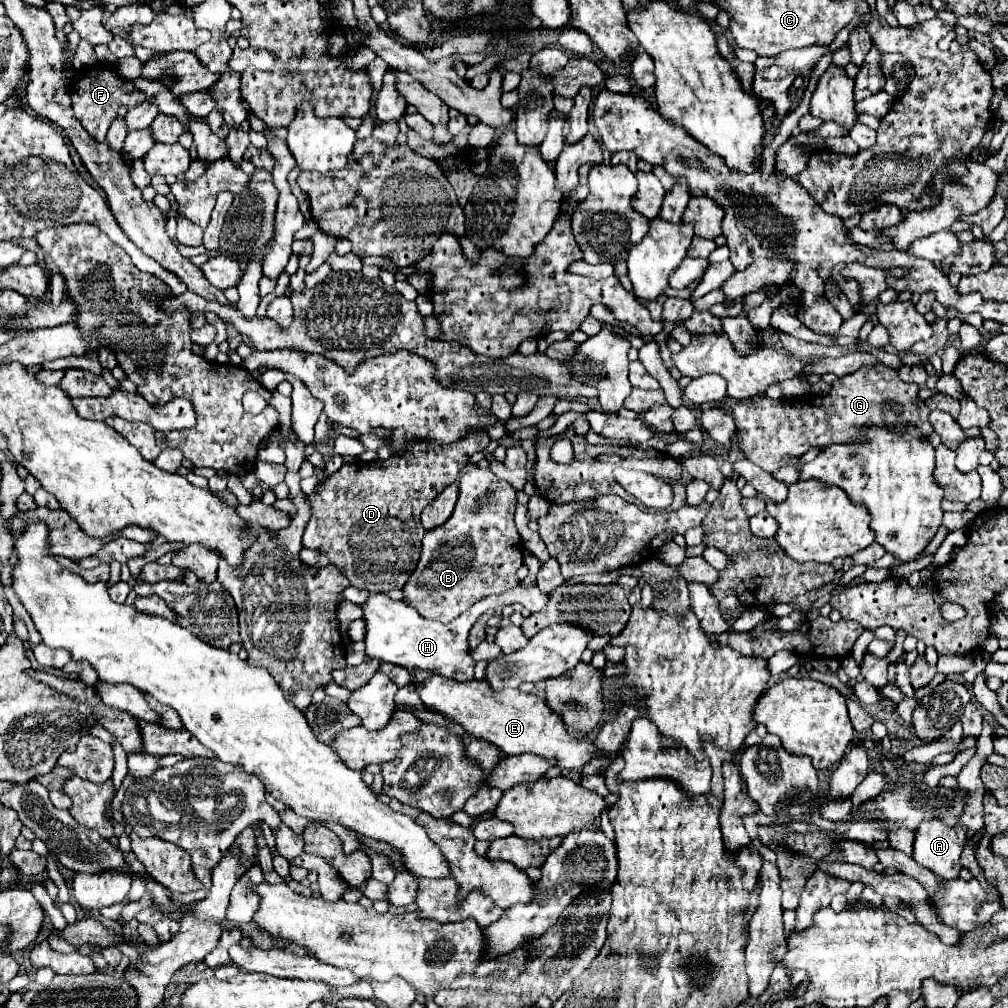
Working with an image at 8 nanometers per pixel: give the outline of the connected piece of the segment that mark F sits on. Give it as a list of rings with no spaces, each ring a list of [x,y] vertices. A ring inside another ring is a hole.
[[[100,68],[100,70],[92,70],[92,72],[84,72],[80,76],[74,78],[72,84],[72,108],[76,118],[80,120],[80,124],[88,130],[88,134],[100,142],[106,140],[106,132],[110,128],[110,124],[116,120],[120,106],[132,108],[136,104],[142,104],[146,100],[144,92],[140,92],[132,82],[120,78],[120,74],[112,72],[110,68]]]

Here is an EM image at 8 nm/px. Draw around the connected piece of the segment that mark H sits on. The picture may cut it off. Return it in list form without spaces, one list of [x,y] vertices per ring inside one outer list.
[[[521,583],[518,586],[507,590],[502,594],[493,594],[476,602],[468,612],[460,614],[456,620],[450,624],[440,624],[432,620],[424,620],[416,610],[412,610],[406,602],[402,600],[392,600],[388,594],[368,594],[366,602],[360,604],[364,622],[366,622],[366,656],[368,658],[378,658],[390,664],[398,664],[406,670],[422,668],[422,670],[432,670],[438,672],[446,678],[464,682],[474,678],[474,660],[468,654],[468,632],[476,618],[484,614],[486,610],[493,610],[495,616],[501,616],[505,606],[514,603],[520,603],[530,612],[542,610],[546,606],[548,596],[544,596],[536,586],[534,588],[522,588]]]

